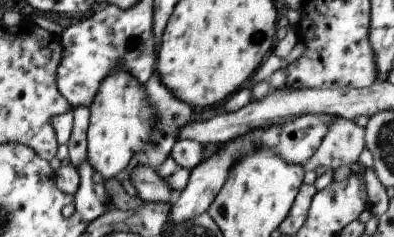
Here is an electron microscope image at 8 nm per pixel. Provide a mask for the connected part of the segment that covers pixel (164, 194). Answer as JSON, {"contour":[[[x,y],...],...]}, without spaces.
{"contour":[[[138,164],[132,167],[128,179],[141,202],[171,203],[175,197],[176,192],[171,190],[149,166]]]}

